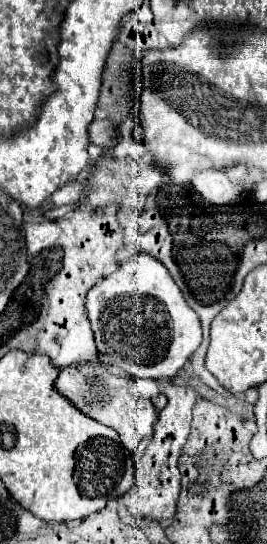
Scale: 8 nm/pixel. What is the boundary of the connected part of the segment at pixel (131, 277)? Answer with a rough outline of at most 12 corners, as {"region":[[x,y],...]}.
{"region":[[131,256],[89,290],[99,352],[177,376],[203,340],[167,268]]}

